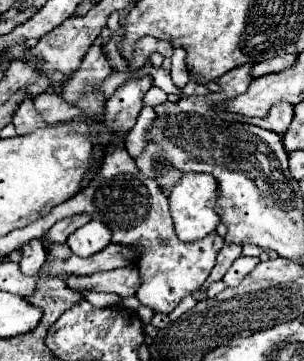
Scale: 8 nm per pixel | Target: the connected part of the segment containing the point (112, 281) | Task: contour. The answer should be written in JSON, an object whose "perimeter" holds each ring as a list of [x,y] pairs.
{"perimeter":[[[124,266],[116,270],[96,272],[92,276],[68,276],[68,286],[72,290],[98,290],[98,292],[114,292],[120,298],[128,298],[136,294],[136,286],[140,286],[140,272],[136,266]]]}

